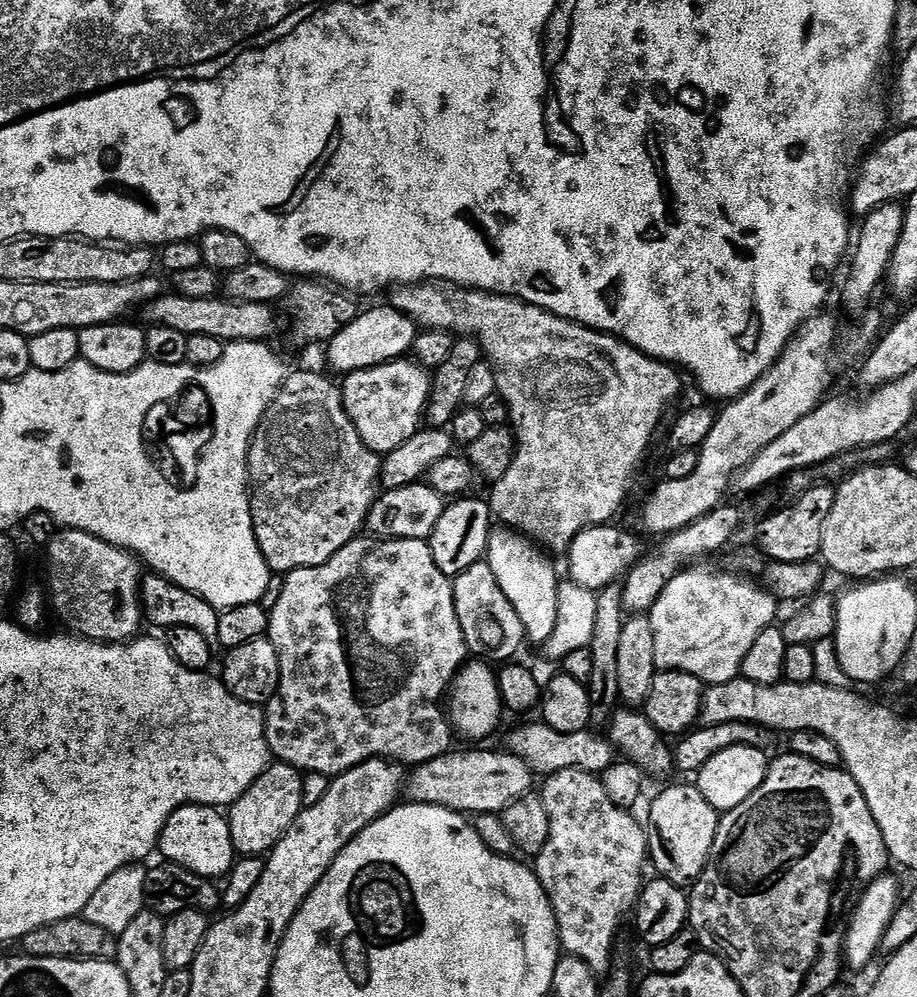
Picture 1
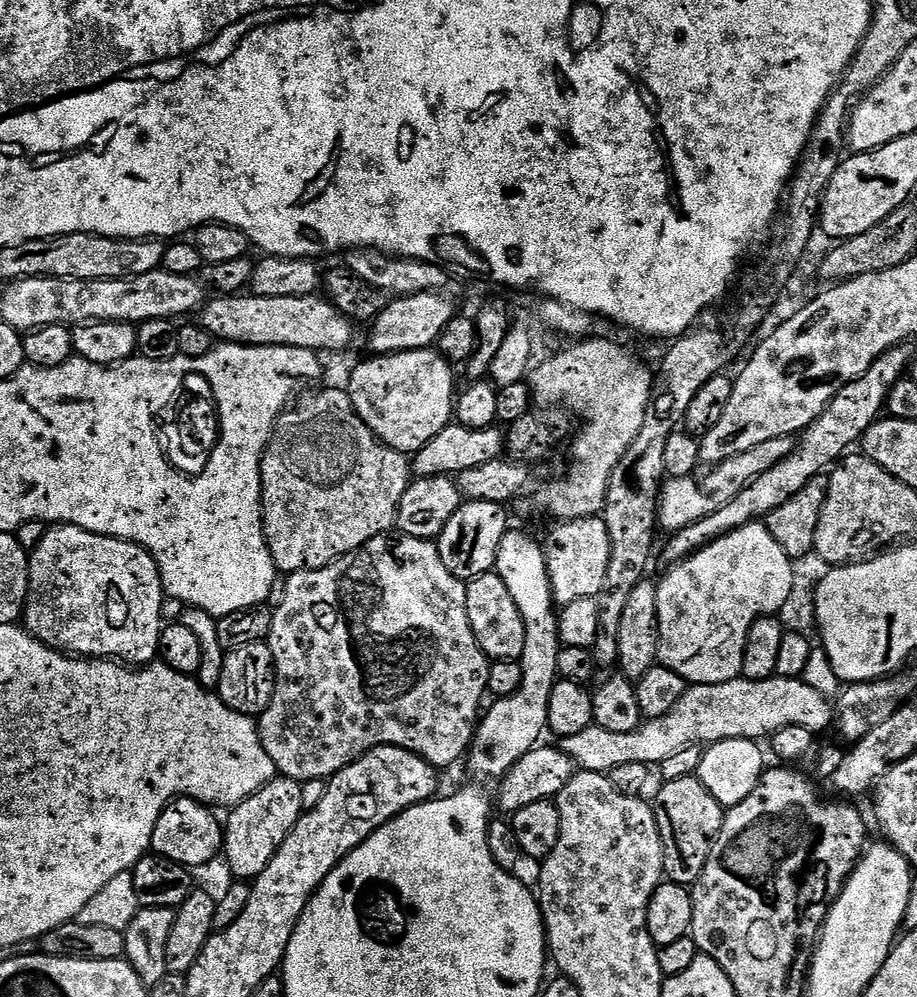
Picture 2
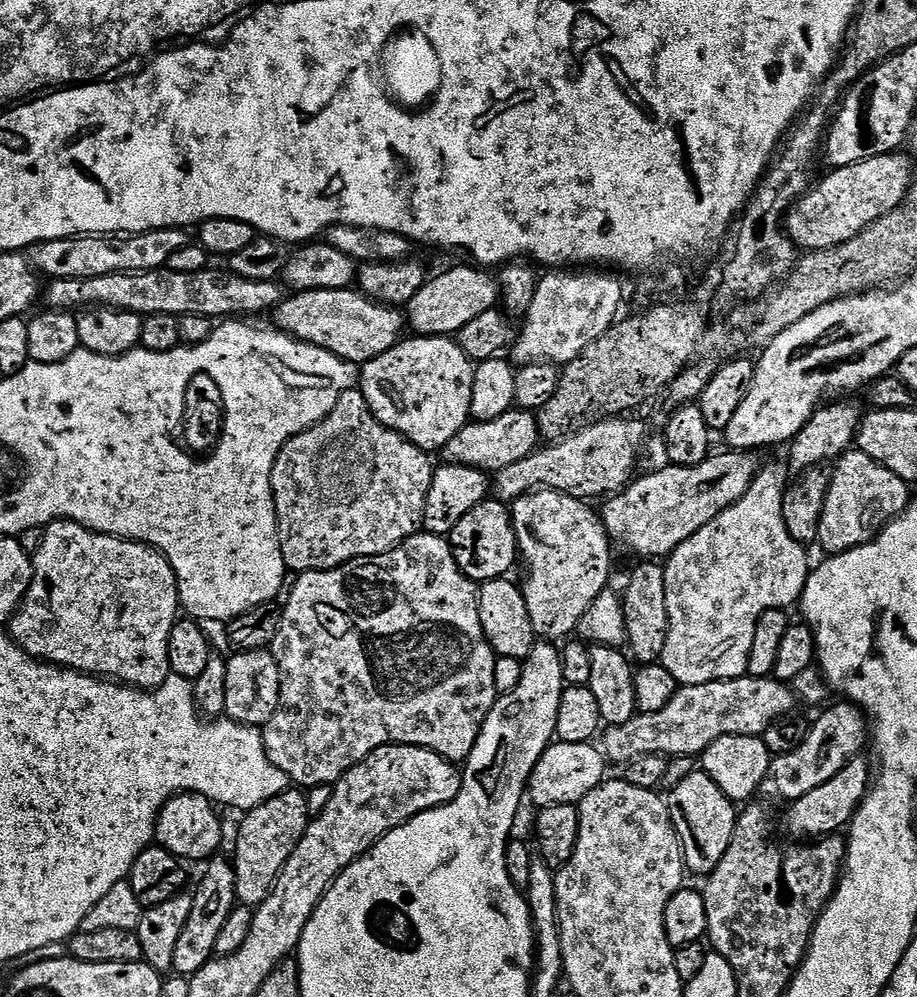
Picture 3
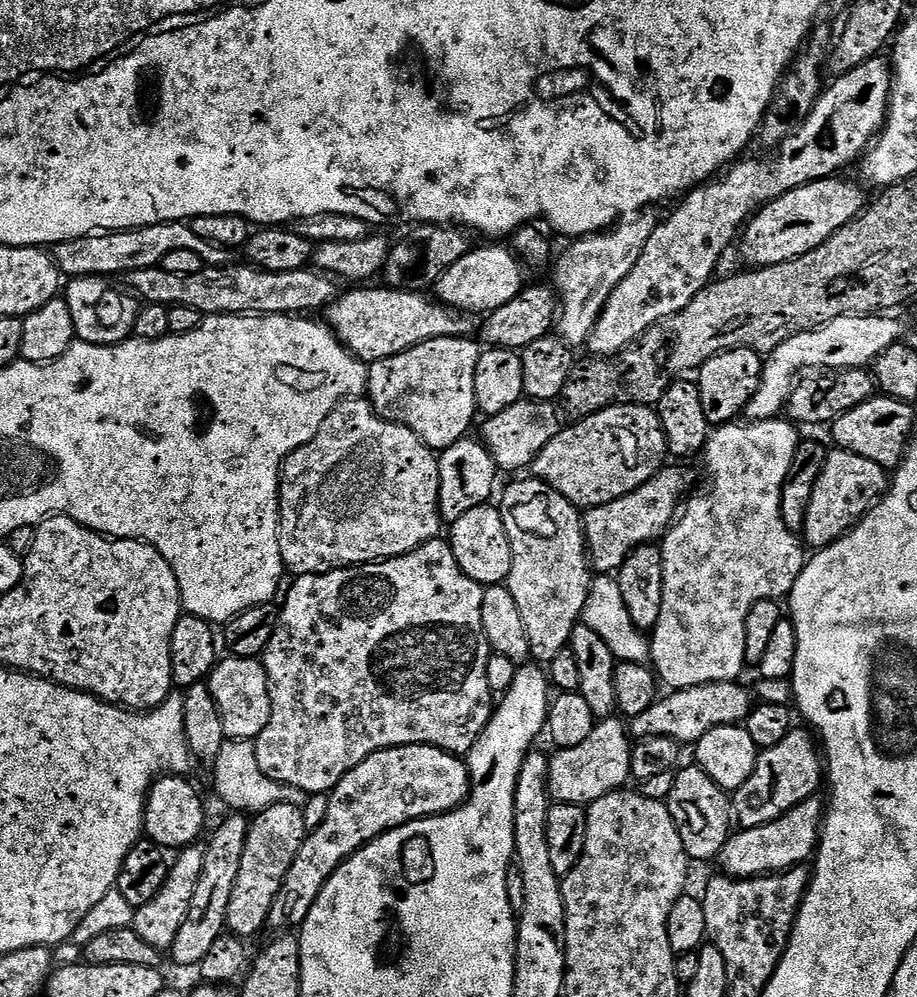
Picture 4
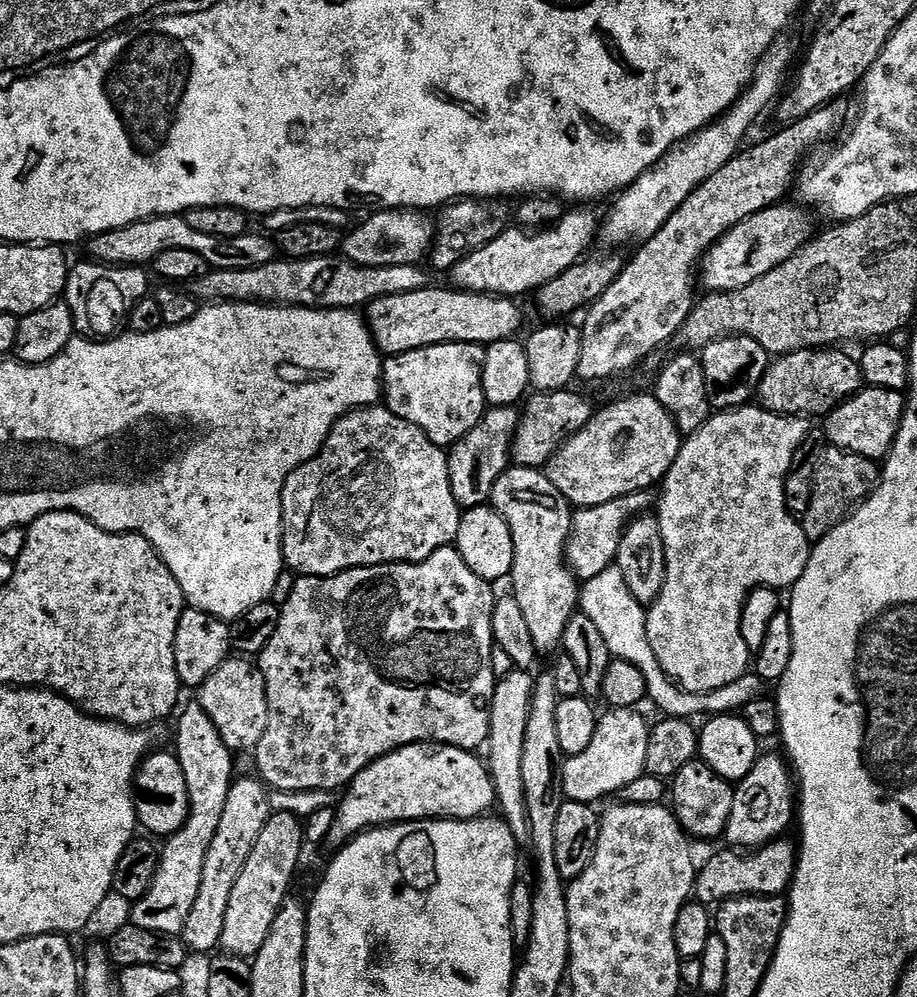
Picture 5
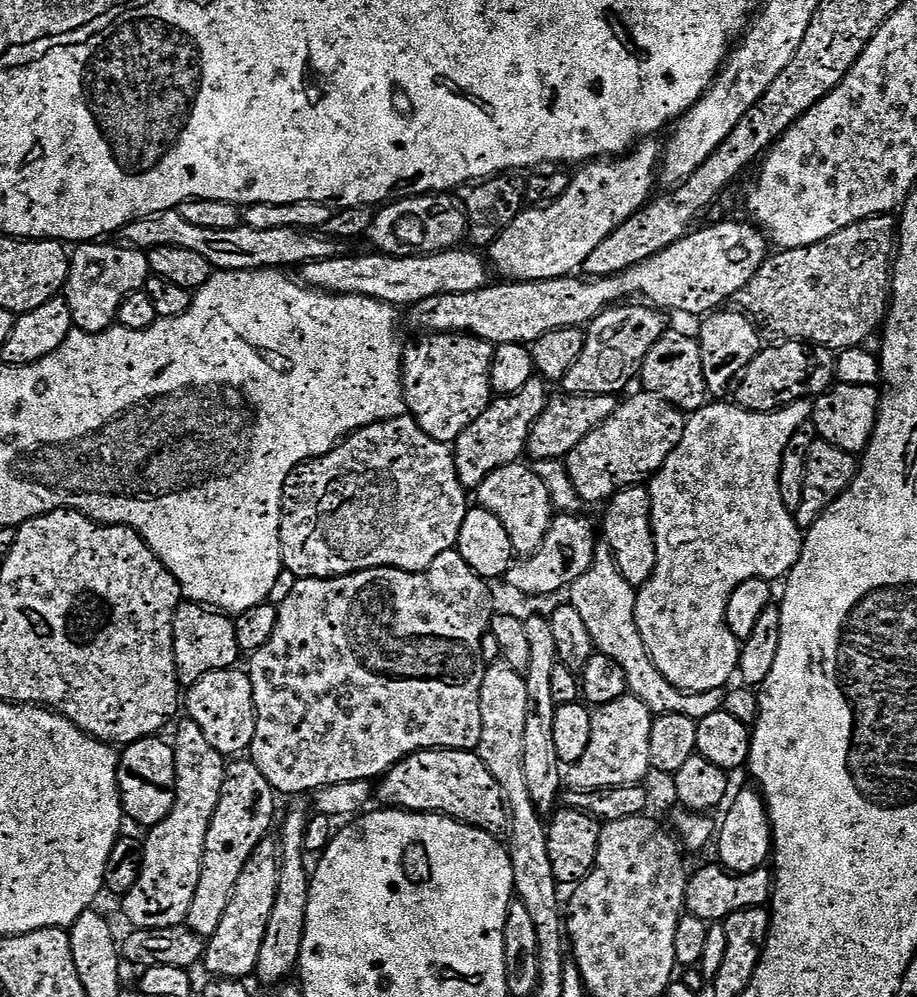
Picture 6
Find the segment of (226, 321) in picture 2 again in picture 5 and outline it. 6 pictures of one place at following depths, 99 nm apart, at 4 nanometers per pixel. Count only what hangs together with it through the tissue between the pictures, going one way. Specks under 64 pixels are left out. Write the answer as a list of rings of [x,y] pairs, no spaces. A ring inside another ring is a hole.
[[[429,286],[406,294],[390,294],[372,301],[366,308],[368,328],[376,347],[385,357],[439,344],[478,344],[511,340],[524,324],[524,312],[515,299],[479,292],[462,292],[455,286]]]

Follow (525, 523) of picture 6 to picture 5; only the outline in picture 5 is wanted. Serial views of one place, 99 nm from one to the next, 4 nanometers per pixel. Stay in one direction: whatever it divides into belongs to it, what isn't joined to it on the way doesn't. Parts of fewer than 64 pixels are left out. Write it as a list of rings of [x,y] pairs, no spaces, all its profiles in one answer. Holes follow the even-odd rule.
[[[515,466],[498,478],[490,504],[508,523],[514,538],[511,595],[522,609],[537,653],[555,653],[564,643],[566,622],[577,615],[580,603],[581,585],[564,559],[573,509],[541,469]]]

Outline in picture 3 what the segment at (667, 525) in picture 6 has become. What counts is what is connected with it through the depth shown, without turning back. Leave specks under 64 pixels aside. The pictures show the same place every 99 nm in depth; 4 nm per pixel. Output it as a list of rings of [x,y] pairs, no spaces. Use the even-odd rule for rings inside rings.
[[[783,463],[772,464],[761,467],[757,472],[754,482],[746,490],[746,494],[738,501],[734,502],[732,508],[727,508],[718,518],[711,520],[698,534],[686,538],[686,542],[679,544],[672,555],[667,557],[664,564],[664,577],[666,578],[666,610],[668,611],[668,633],[666,634],[666,646],[660,656],[659,663],[664,665],[670,674],[674,674],[677,685],[685,684],[705,684],[715,680],[736,680],[740,676],[748,675],[748,663],[750,662],[750,646],[754,646],[754,630],[758,626],[758,618],[767,612],[769,608],[788,610],[799,601],[800,595],[804,592],[804,587],[808,581],[810,563],[805,545],[799,544],[786,530],[786,522],[782,518],[782,502],[784,501],[784,489],[786,487],[786,468]]]

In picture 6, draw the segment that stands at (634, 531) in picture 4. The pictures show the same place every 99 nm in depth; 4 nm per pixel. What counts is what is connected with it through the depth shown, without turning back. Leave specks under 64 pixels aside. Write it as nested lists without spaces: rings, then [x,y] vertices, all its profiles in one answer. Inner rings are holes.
[[[560,514],[553,519],[550,530],[538,551],[525,555],[521,562],[513,563],[506,583],[524,596],[552,596],[564,587],[575,585],[592,571],[592,561],[598,549],[598,532],[581,514]]]

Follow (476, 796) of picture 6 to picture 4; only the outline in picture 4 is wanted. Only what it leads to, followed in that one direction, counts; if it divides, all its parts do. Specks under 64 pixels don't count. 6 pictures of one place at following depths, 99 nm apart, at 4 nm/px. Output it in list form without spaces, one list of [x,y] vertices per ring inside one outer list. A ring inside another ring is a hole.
[[[403,744],[397,748],[383,748],[366,757],[354,770],[350,770],[338,782],[338,786],[330,793],[330,807],[326,810],[326,818],[322,826],[311,829],[302,842],[302,850],[298,850],[298,858],[290,866],[286,878],[282,882],[282,890],[270,910],[267,927],[276,930],[292,930],[304,923],[306,914],[310,914],[310,906],[318,898],[322,886],[346,863],[359,848],[363,848],[384,832],[390,831],[412,820],[422,820],[425,816],[443,816],[446,812],[455,812],[470,795],[470,768],[464,764],[459,755],[443,752],[432,744]]]

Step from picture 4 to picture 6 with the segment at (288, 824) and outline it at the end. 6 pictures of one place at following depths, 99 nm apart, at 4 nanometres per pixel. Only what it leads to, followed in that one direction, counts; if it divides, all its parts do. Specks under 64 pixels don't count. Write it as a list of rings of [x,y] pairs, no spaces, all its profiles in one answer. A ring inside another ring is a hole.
[[[266,838],[254,850],[250,862],[234,886],[232,904],[226,906],[222,926],[207,941],[203,967],[208,967],[213,977],[221,980],[244,980],[255,973],[262,954],[262,944],[266,942],[266,926],[270,926],[270,916],[274,914],[274,904],[278,898],[280,882],[280,862],[282,848],[272,838]]]

